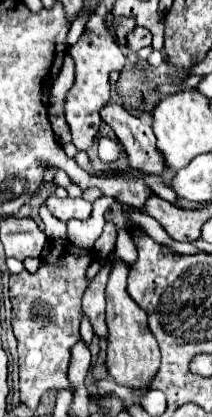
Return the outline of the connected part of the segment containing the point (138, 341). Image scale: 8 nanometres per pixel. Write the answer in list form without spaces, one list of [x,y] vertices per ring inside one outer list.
[[[114,252],[108,258],[108,264],[112,266],[108,286],[106,286],[106,326],[108,326],[108,372],[114,376],[114,380],[120,386],[126,388],[146,388],[150,378],[156,374],[160,366],[160,350],[158,344],[148,330],[146,324],[146,312],[132,302],[128,290],[126,290],[126,278],[128,278],[128,264],[114,256]]]

